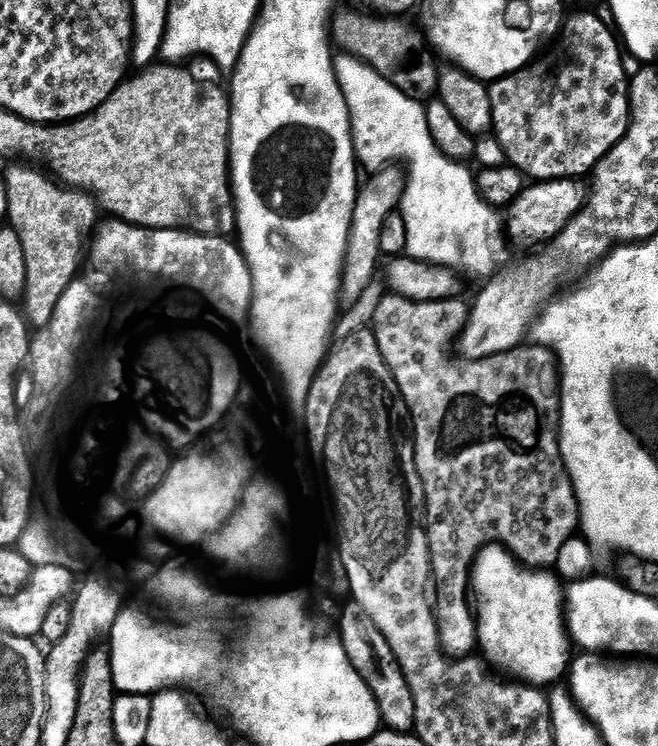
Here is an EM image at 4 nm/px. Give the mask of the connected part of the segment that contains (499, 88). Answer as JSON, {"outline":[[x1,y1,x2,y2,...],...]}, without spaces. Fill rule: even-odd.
{"outline":[[580,12,577,16,572,16,564,24,564,29,560,32,560,41,545,54,541,60,533,59,531,63,514,72,509,72,502,76,499,80,491,81,488,93,490,94,490,106,492,107,492,128,498,143,502,146,507,163,513,164,516,168,521,168,526,175,532,176,533,181,543,182,546,180,566,180,569,178,584,178,595,169,596,164,603,156,607,156,610,149,618,143,626,134,629,113,620,105,620,99,626,96,626,76,624,80,624,64,620,61,620,48,622,50,621,41,618,39,617,33,611,28,608,29,598,17,592,12]]}

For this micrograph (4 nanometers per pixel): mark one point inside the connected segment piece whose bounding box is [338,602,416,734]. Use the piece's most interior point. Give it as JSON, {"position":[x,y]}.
{"position":[367,649]}

